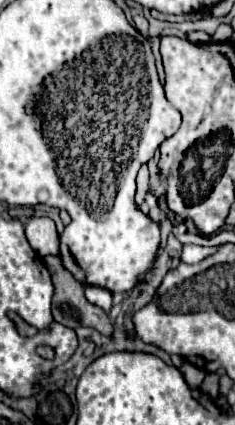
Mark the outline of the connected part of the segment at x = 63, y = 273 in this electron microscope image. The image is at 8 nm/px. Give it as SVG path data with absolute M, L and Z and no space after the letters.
M44 257L44 263L56 285L56 297L52 299L54 321L70 329L94 327L102 335L112 337L114 329L108 315L84 297L84 285L62 265L60 257Z

